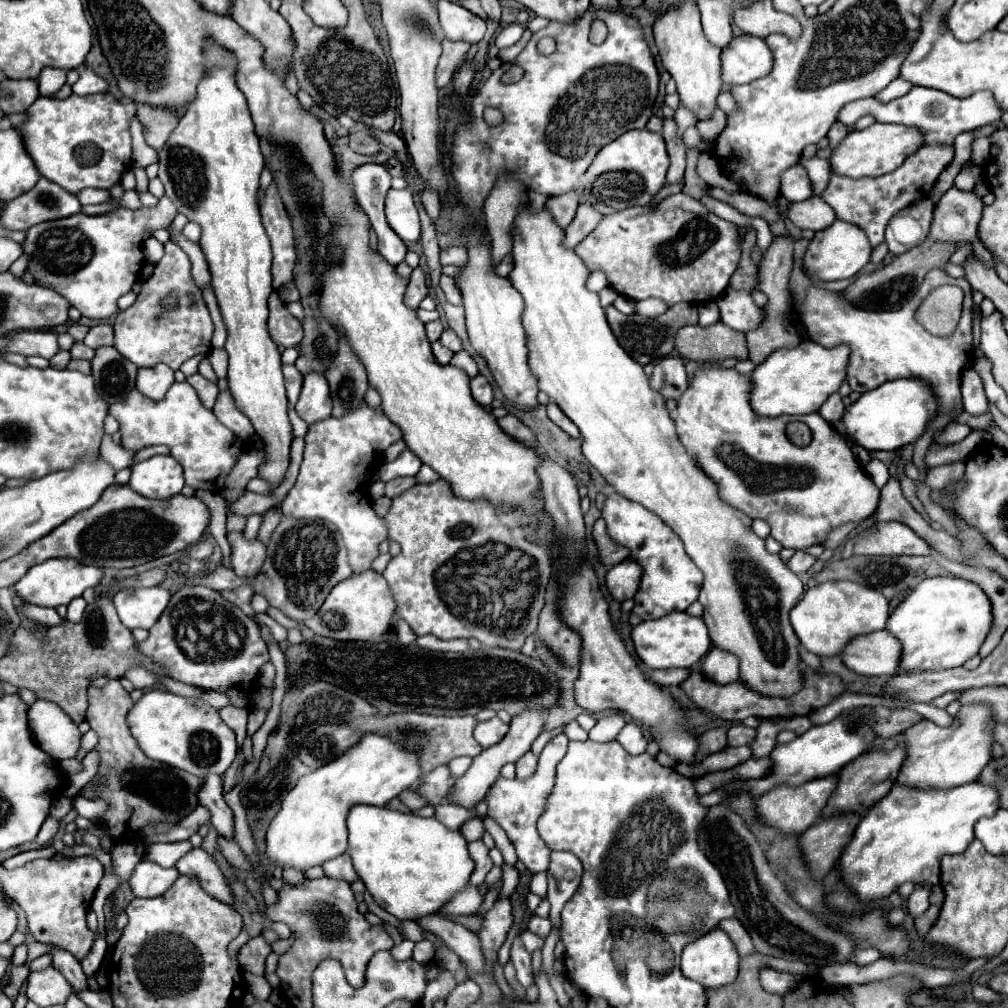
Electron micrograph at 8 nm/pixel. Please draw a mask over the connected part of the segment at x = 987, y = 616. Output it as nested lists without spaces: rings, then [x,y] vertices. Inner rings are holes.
[[[946,576],[922,580],[890,614],[886,630],[902,644],[900,668],[916,670],[948,670],[958,668],[978,654],[988,628],[992,624],[992,610],[988,596],[968,580]]]

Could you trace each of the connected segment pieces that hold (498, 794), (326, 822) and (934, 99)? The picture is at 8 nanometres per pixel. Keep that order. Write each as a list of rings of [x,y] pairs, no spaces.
[[[558,734],[556,738],[552,738],[546,744],[540,754],[538,760],[538,770],[534,774],[520,782],[520,780],[506,780],[506,778],[498,778],[494,782],[494,790],[488,792],[488,816],[494,818],[504,832],[508,834],[508,838],[512,840],[518,860],[530,870],[530,872],[542,872],[548,870],[550,866],[550,848],[548,844],[540,838],[538,830],[536,830],[536,820],[540,818],[542,810],[544,810],[544,798],[548,796],[552,782],[554,782],[554,774],[556,774],[556,764],[564,758],[566,754],[566,746],[568,746],[568,738],[564,734]]]
[[[368,734],[356,748],[332,760],[324,768],[306,774],[284,796],[280,812],[272,818],[266,832],[266,856],[276,868],[296,868],[306,872],[330,858],[346,852],[346,816],[356,804],[384,806],[402,790],[410,788],[420,776],[416,756],[392,744],[386,736]]]
[[[914,86],[908,94],[896,98],[892,102],[880,102],[878,98],[864,98],[864,100],[850,102],[840,110],[838,120],[846,126],[852,126],[862,116],[872,116],[876,122],[892,122],[892,124],[912,126],[912,128],[920,130],[920,134],[924,136],[926,146],[936,146],[936,144],[938,146],[942,146],[942,144],[952,146],[954,138],[960,132],[976,130],[980,126],[992,124],[992,122],[1000,120],[1002,112],[996,106],[996,102],[992,100],[990,92],[978,92],[978,94],[968,96],[968,98],[954,98],[954,96],[948,96],[940,90]]]

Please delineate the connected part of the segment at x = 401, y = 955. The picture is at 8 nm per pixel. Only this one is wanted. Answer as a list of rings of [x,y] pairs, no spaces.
[[[402,940],[400,944],[394,944],[390,948],[390,954],[396,958],[396,960],[408,960],[412,956],[412,948],[414,948],[414,942],[412,940]]]

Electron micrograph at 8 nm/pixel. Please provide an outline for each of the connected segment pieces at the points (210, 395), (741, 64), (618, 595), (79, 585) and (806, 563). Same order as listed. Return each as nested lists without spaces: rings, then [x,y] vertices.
[[[192,374],[192,376],[188,376],[186,382],[196,390],[200,402],[202,402],[208,410],[212,410],[212,406],[214,406],[214,402],[216,402],[216,396],[218,396],[218,386],[216,386],[214,382],[204,380],[200,374]]]
[[[736,36],[722,50],[722,82],[728,86],[748,84],[772,70],[772,52],[762,38]]]
[[[624,560],[608,570],[606,588],[616,602],[624,602],[636,594],[640,584],[640,566],[632,560]]]
[[[52,558],[46,560],[42,564],[32,566],[14,586],[14,596],[20,598],[22,602],[28,604],[36,604],[36,606],[50,606],[56,608],[60,604],[68,604],[70,600],[82,596],[82,592],[90,586],[98,586],[102,578],[102,570],[100,568],[92,568],[92,566],[82,566],[76,560],[68,560],[68,558]]]
[[[796,550],[794,556],[792,556],[790,562],[788,562],[788,568],[790,568],[792,572],[796,572],[796,574],[804,574],[804,572],[814,564],[814,562],[816,562],[814,556],[806,554],[804,550]]]

